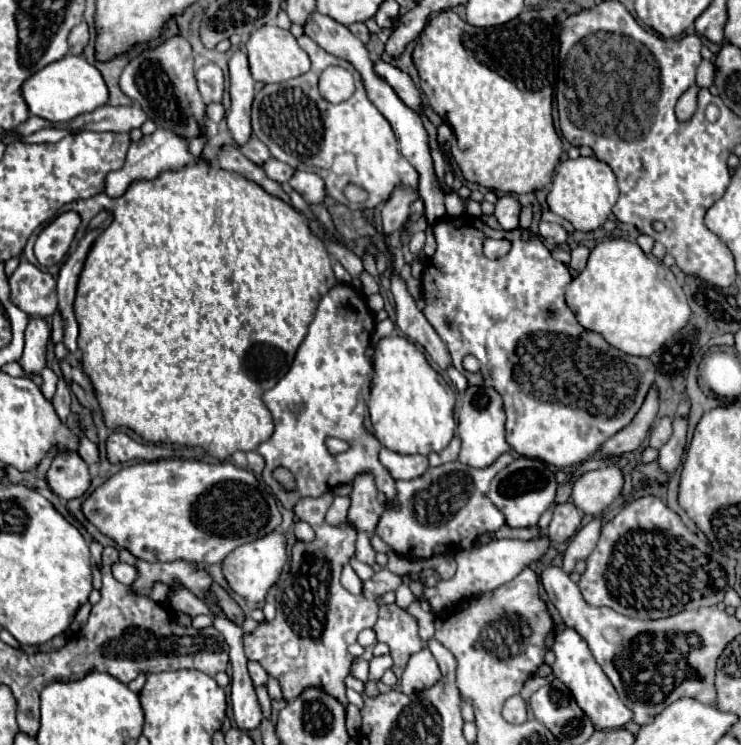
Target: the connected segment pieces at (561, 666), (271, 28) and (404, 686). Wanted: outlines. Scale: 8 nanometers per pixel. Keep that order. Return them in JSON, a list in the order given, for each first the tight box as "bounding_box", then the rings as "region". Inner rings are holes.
[{"bounding_box":[553,627,633,729],"region":[[[565,627],[557,639],[555,639],[555,645],[553,645],[553,653],[555,653],[555,663],[553,663],[553,673],[559,681],[563,681],[577,705],[585,711],[585,715],[591,719],[591,723],[599,729],[619,729],[619,727],[625,727],[631,719],[633,719],[633,711],[629,707],[623,705],[623,701],[617,697],[617,691],[613,689],[613,683],[609,681],[609,677],[605,677],[605,671],[597,665],[597,661],[593,659],[587,643],[581,639],[581,635],[571,629],[571,627]]]},{"bounding_box":[247,25,311,83],"region":[[[263,25],[261,29],[257,29],[247,41],[247,55],[251,75],[261,83],[281,83],[307,73],[311,67],[309,55],[299,47],[297,39],[287,29],[281,29],[277,25]]]},{"bounding_box":[401,647,441,693],"region":[[[423,647],[419,653],[415,653],[401,677],[401,691],[403,693],[415,693],[421,689],[427,689],[429,685],[437,683],[437,677],[441,677],[437,663],[433,655],[429,653],[429,647]]]}]

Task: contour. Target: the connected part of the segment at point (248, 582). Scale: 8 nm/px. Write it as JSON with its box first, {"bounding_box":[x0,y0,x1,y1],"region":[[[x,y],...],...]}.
{"bounding_box":[223,531,285,603],"region":[[[277,531],[269,533],[269,537],[261,537],[253,543],[245,543],[239,545],[235,551],[231,551],[225,559],[223,559],[223,577],[227,581],[227,585],[241,595],[247,601],[259,603],[265,599],[267,591],[271,589],[271,585],[279,579],[279,573],[285,565],[285,537]]]}

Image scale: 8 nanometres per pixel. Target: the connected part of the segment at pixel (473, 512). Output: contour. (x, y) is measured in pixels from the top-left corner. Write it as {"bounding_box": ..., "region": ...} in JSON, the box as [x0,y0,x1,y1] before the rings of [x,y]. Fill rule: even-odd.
{"bounding_box":[375,453,513,561],"region":[[[511,453],[501,455],[493,465],[489,465],[485,469],[473,469],[469,465],[461,465],[459,461],[453,461],[453,463],[445,463],[445,465],[439,465],[439,467],[429,467],[421,477],[417,477],[413,481],[397,481],[397,495],[395,495],[395,499],[391,499],[385,505],[383,515],[379,517],[375,533],[397,555],[401,555],[405,559],[411,559],[411,561],[415,561],[415,559],[429,559],[433,555],[457,555],[461,549],[473,547],[475,541],[483,533],[497,531],[505,523],[503,513],[487,499],[487,491],[489,491],[491,479],[505,465],[509,465],[511,461],[513,461]]]}

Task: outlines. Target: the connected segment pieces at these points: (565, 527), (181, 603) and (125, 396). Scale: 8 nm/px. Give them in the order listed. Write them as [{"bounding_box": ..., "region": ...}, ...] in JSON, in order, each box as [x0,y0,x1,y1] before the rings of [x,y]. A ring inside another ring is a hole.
[{"bounding_box":[547,501,583,543],"region":[[[571,501],[557,505],[555,513],[553,513],[553,521],[547,527],[549,541],[551,543],[569,541],[577,533],[577,529],[581,527],[581,519],[583,519],[583,513]]]},{"bounding_box":[169,583,209,617],"region":[[[175,583],[175,587],[173,587],[173,595],[169,597],[169,603],[173,609],[183,611],[191,617],[195,617],[197,613],[209,613],[209,607],[201,599],[197,599],[187,587],[183,587],[179,583]]]},{"bounding_box":[59,163,337,461],"region":[[[193,163],[177,171],[163,171],[151,181],[133,181],[129,189],[117,199],[99,193],[87,201],[73,201],[59,209],[59,213],[65,211],[77,211],[79,215],[87,217],[93,217],[93,213],[99,211],[113,213],[113,223],[101,231],[85,259],[75,297],[75,317],[79,323],[79,349],[83,353],[83,371],[93,383],[95,397],[101,405],[107,427],[129,427],[151,443],[197,445],[203,447],[205,453],[221,461],[231,457],[235,451],[253,451],[263,441],[267,441],[273,435],[273,419],[261,397],[267,389],[275,387],[277,381],[291,369],[293,357],[307,333],[309,323],[315,317],[321,297],[337,285],[331,267],[331,257],[323,241],[309,229],[305,217],[293,205],[285,203],[275,195],[269,195],[261,185],[249,181],[247,177],[207,163]]]}]

